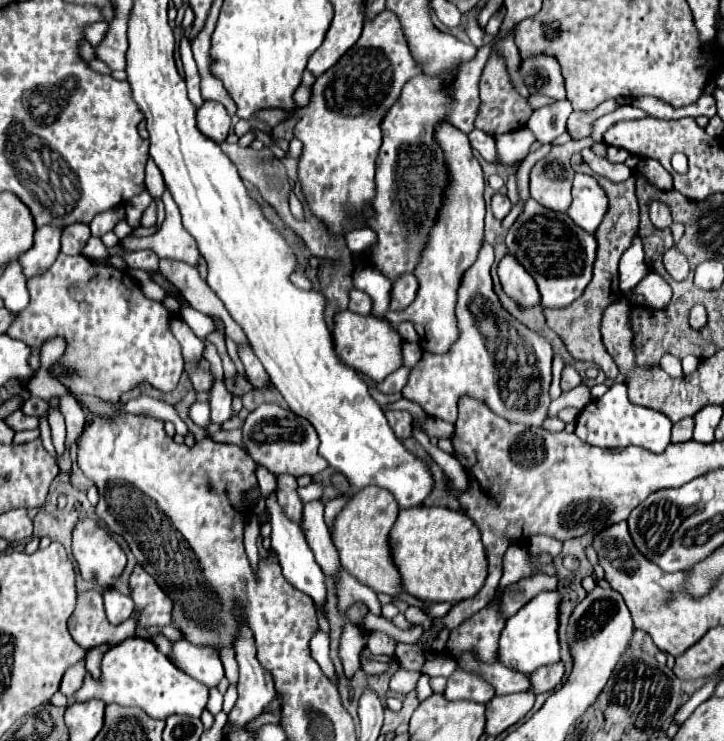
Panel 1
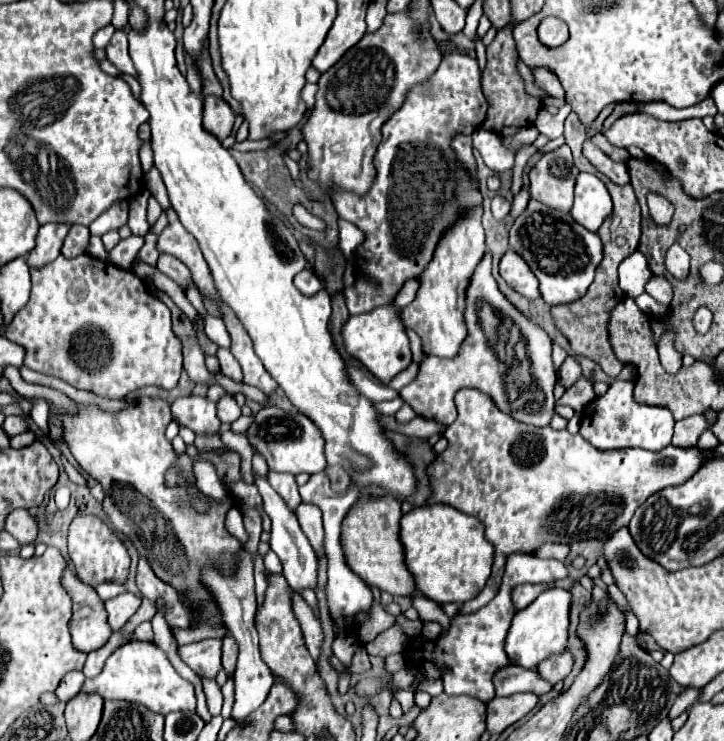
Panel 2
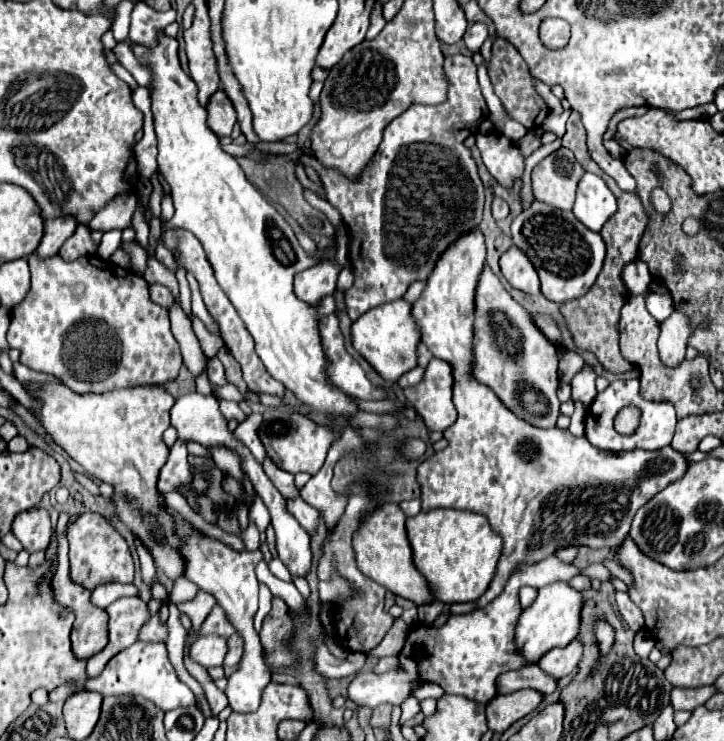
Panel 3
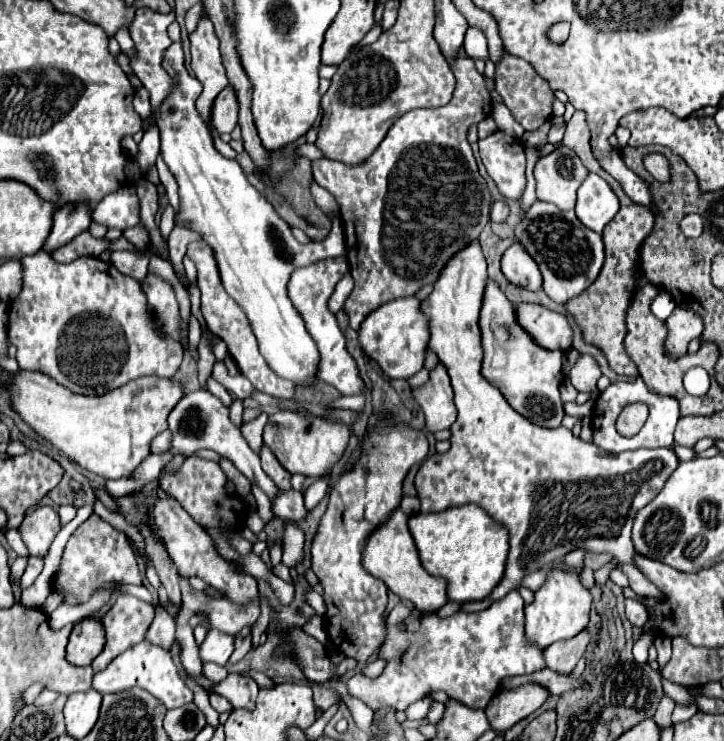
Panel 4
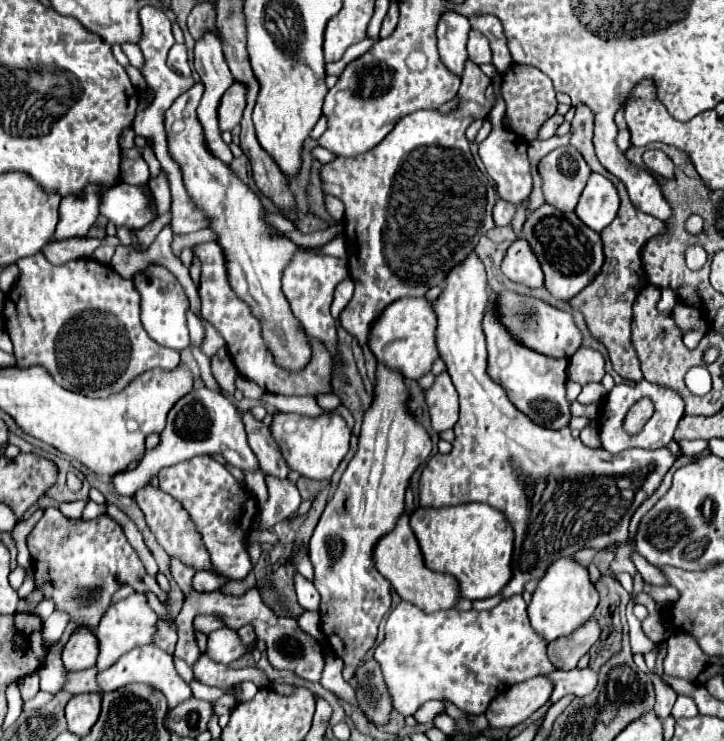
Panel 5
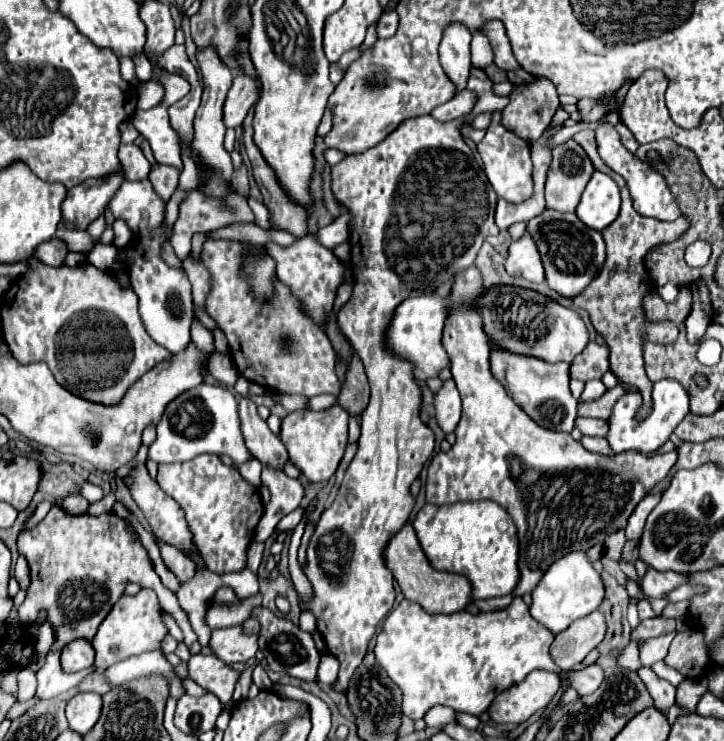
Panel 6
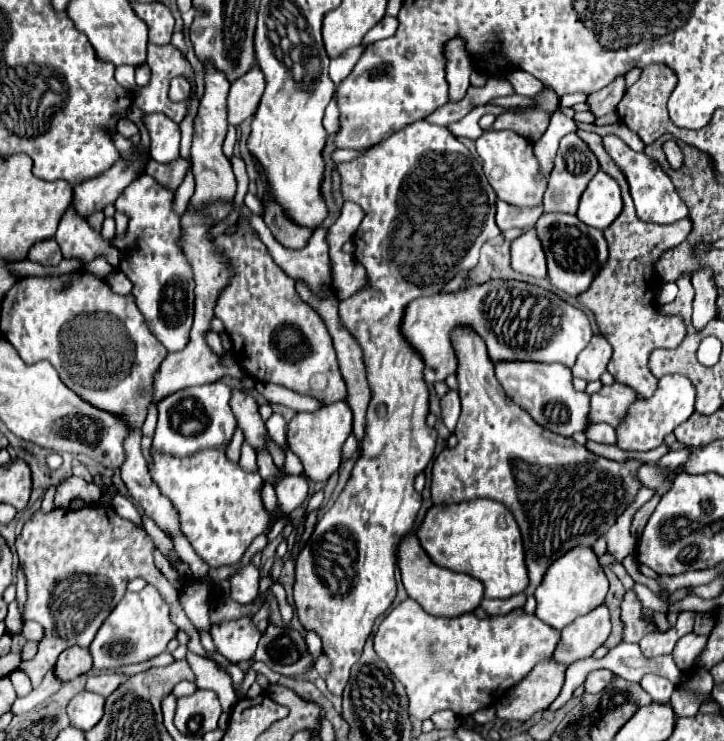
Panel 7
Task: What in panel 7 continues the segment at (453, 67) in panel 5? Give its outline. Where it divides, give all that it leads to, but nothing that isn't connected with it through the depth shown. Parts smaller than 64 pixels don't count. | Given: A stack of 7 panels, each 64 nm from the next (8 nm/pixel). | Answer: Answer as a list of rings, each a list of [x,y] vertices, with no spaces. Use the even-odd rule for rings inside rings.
[[[454,38],[446,46],[446,80],[448,80],[448,102],[460,102],[466,96],[470,86],[470,74],[474,70],[474,62],[470,60],[464,42]]]

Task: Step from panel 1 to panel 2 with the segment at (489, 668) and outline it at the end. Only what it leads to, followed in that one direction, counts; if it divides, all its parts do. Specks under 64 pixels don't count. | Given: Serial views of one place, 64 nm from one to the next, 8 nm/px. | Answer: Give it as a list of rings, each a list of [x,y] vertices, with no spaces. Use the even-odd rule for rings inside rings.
[[[508,666],[494,674],[496,696],[510,696],[516,692],[536,692],[546,694],[552,690],[552,684],[540,678],[536,670],[526,670],[520,666]]]

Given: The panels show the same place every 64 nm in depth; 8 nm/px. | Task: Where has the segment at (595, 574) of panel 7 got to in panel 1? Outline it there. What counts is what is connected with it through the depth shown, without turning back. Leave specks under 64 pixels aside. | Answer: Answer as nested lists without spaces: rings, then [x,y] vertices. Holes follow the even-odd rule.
[[[542,592],[526,606],[522,606],[514,616],[508,618],[506,628],[500,636],[498,658],[508,668],[532,674],[542,664],[552,664],[560,660],[560,640],[558,640],[558,626],[560,626],[560,592]]]

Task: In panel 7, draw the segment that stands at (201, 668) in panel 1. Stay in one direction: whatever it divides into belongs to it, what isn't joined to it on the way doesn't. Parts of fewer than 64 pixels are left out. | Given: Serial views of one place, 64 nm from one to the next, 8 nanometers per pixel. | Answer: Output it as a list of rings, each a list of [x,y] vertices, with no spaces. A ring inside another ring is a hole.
[[[242,616],[238,620],[220,622],[210,626],[210,636],[226,660],[232,664],[252,660],[256,644],[260,640],[260,632],[252,622],[252,616]]]

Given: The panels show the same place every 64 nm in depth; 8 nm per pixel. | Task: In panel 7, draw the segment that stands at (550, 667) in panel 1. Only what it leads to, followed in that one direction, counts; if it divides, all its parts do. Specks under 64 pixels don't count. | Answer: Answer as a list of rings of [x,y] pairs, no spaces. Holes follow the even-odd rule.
[[[598,606],[596,610],[580,616],[562,630],[562,638],[554,650],[554,658],[566,664],[588,658],[594,654],[598,646],[606,642],[608,634],[610,612],[606,606]]]

